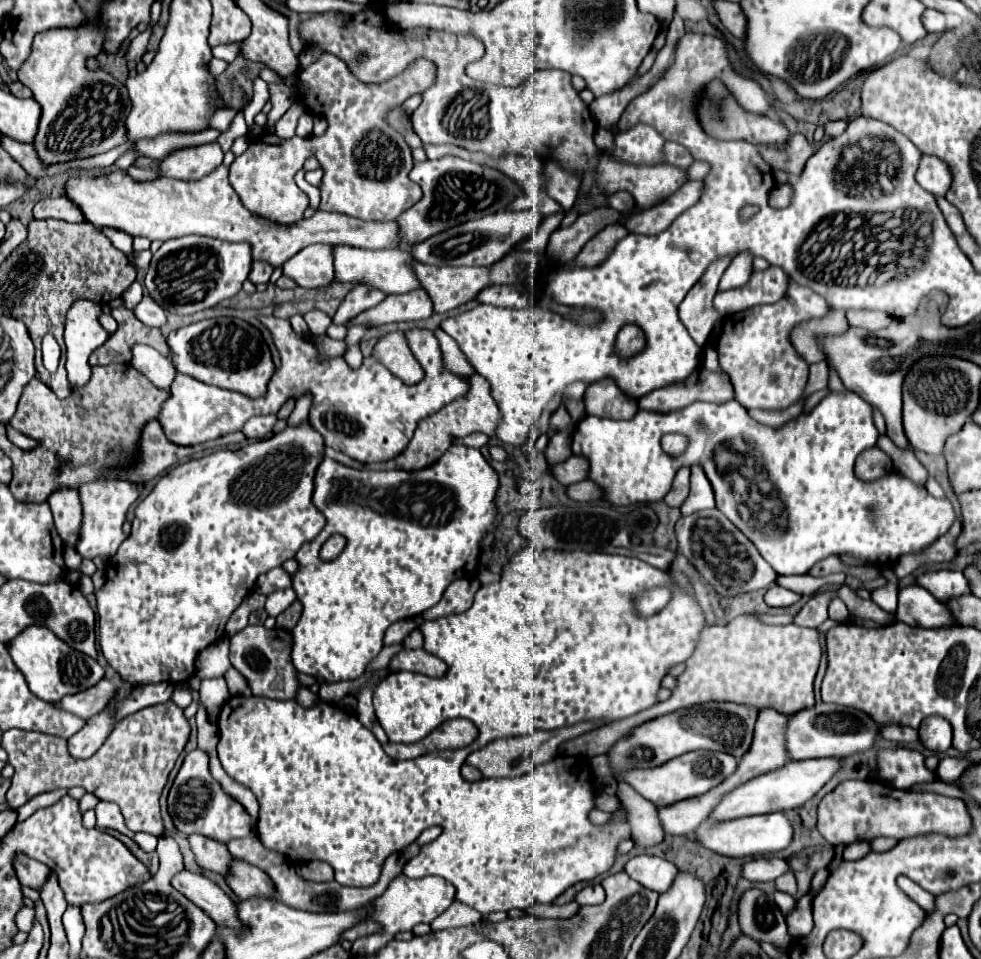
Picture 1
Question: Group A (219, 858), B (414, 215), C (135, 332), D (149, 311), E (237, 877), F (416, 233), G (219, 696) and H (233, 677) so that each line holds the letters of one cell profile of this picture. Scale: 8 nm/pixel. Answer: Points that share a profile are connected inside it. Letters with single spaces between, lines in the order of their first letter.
A
B F
C
D
E
G
H

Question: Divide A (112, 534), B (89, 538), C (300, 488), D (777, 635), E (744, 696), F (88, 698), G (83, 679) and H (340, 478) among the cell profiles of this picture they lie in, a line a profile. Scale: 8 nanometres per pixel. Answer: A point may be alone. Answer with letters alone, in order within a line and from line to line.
A B
C
D E
F
G
H

